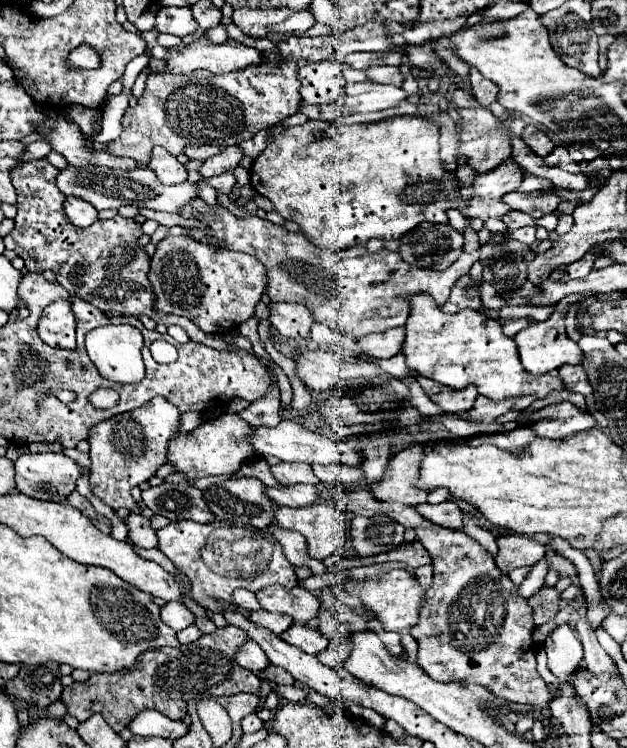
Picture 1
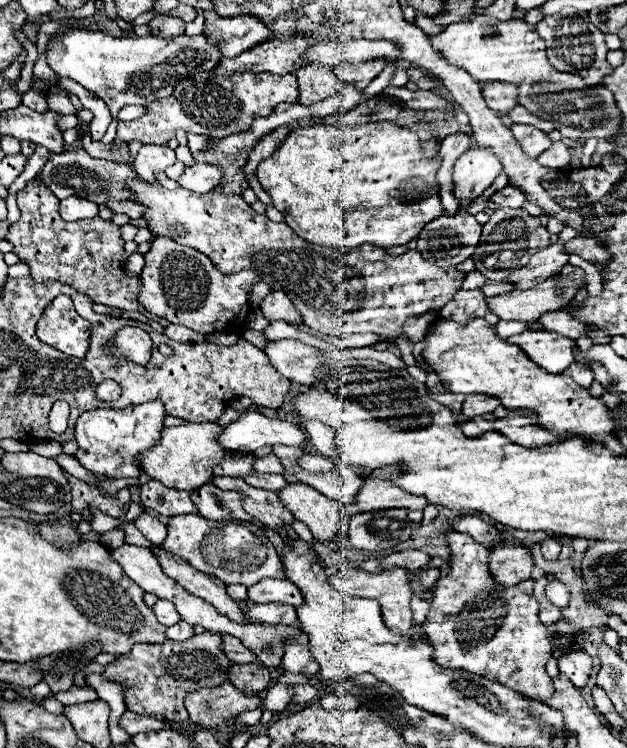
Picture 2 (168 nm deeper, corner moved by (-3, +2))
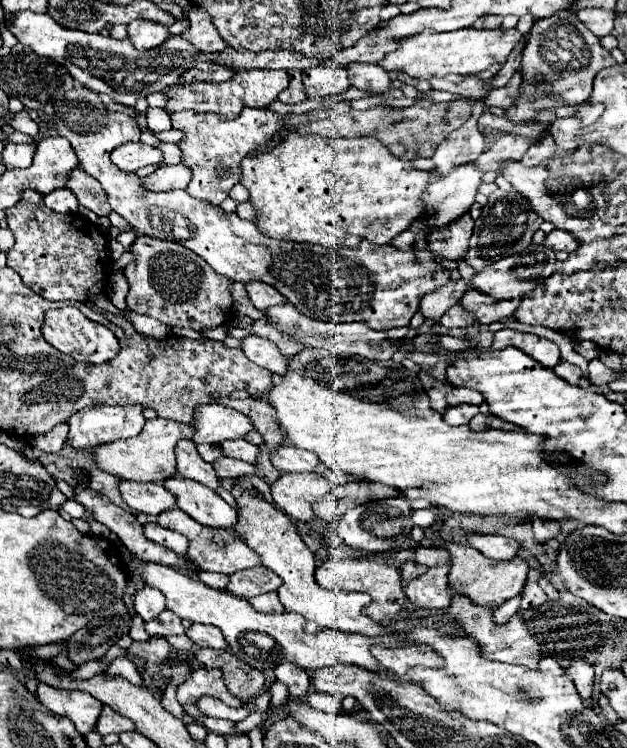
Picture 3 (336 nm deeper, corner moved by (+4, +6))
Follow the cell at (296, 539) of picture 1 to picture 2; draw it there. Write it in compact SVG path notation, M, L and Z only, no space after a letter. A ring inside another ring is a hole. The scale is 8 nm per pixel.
M213 476L211 482L219 490L237 490L241 494L245 512L251 514L257 522L273 530L281 530L283 524L293 522L293 516L289 514L289 510L281 504L279 496L271 490L253 488L245 484L243 478L231 478L231 476Z

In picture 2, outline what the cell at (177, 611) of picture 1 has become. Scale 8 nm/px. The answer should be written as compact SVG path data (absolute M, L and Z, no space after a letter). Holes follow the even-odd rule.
M157 600L153 606L153 612L163 626L171 626L171 624L177 624L181 620L181 616L177 614L175 606L169 604L169 600Z

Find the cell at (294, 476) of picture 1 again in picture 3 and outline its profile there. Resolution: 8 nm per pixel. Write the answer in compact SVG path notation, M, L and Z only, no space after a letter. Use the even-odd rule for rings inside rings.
M226 440L226 444L220 446L224 456L236 458L236 460L244 460L250 464L256 464L256 458L260 454L260 446L254 446L246 440Z

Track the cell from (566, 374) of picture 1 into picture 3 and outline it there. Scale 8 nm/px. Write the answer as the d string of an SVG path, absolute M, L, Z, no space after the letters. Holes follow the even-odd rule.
M558 362L558 364L554 366L554 372L556 372L560 378L564 378L566 382L570 382L570 384L578 384L578 380L582 378L582 370L580 370L578 366L570 364L570 362Z

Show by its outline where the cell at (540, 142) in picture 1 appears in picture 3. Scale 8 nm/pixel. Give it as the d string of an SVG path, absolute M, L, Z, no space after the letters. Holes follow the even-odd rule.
M512 132L498 134L498 138L490 144L490 148L480 154L476 164L484 172L488 172L488 170L500 172L498 164L502 160L508 160L508 158L510 160L520 160L524 156L524 152L530 148L530 144L532 144L532 140L526 138L526 136L520 136L520 134L512 134Z

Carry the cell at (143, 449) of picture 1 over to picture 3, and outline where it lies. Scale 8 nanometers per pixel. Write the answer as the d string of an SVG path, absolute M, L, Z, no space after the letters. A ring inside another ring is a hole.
M130 404L130 406L90 406L90 408L82 408L80 412L76 412L70 420L70 432L68 432L68 446L76 448L76 450L86 450L92 452L96 446L102 444L110 444L122 438L132 438L138 436L142 432L146 424L144 418L144 406L140 404Z

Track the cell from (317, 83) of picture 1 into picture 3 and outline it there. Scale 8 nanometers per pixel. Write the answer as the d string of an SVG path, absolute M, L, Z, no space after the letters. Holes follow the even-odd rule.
M288 70L288 76L290 76L290 86L278 96L280 102L286 102L286 104L298 104L302 100L306 100L306 90L304 90L304 84L302 84L302 72L300 70Z

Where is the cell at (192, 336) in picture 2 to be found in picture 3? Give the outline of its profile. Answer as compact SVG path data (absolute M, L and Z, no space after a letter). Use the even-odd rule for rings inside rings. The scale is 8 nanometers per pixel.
M130 312L130 314L126 314L126 318L134 324L134 328L140 334L146 334L150 338L164 338L164 336L170 334L170 328L166 324L158 322L156 318L152 318L152 316L142 316L142 314Z

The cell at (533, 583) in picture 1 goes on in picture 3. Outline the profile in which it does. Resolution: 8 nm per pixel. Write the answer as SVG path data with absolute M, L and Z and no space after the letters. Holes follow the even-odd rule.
M532 520L534 526L534 540L538 544L546 544L548 540L560 534L560 524L546 524L546 520Z

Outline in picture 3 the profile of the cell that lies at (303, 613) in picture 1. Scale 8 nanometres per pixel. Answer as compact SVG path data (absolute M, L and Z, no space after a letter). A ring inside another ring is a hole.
M258 566L258 568L234 572L230 576L226 590L238 598L252 598L258 594L276 592L280 586L282 586L282 580L274 572L270 572L264 566Z

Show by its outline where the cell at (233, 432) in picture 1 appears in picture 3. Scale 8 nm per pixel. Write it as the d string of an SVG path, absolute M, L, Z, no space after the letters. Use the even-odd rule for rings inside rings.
M152 418L146 422L144 430L126 440L116 440L114 444L104 444L102 448L94 450L94 458L98 460L100 468L106 468L106 472L120 476L122 480L136 480L136 482L164 482L168 478L176 476L176 454L174 448L180 440L192 440L194 436L192 424L164 420L164 418Z

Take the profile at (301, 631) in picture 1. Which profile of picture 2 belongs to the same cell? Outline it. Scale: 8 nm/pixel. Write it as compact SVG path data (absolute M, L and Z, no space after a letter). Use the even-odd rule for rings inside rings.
M297 634L297 636L289 638L281 668L283 668L285 672L305 674L307 678L311 678L311 676L315 676L315 674L319 672L319 664L315 662L315 658L313 658L311 652L309 652L307 634Z

